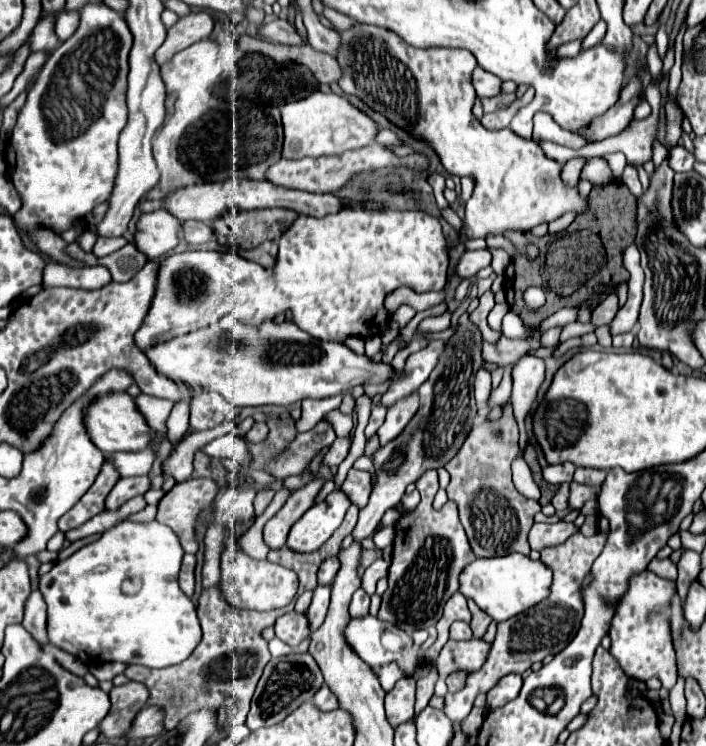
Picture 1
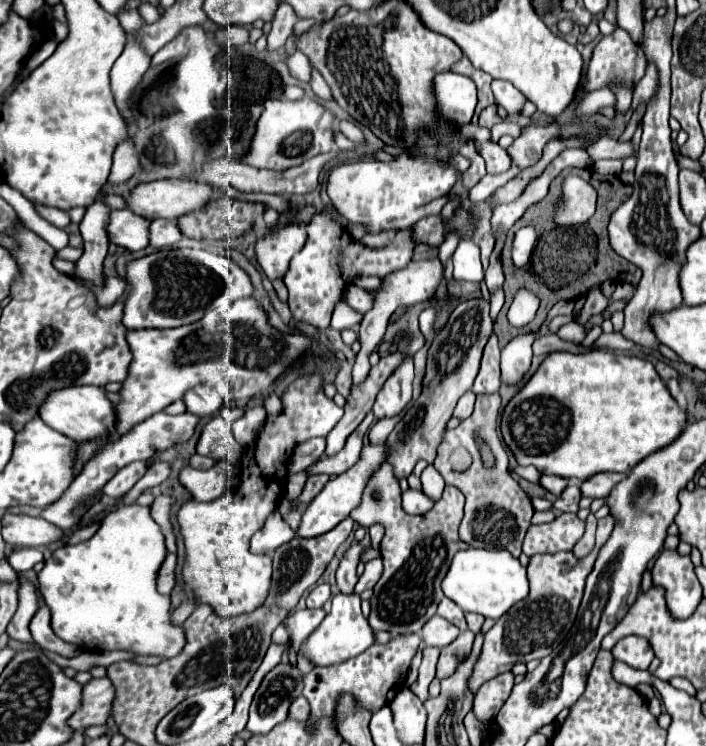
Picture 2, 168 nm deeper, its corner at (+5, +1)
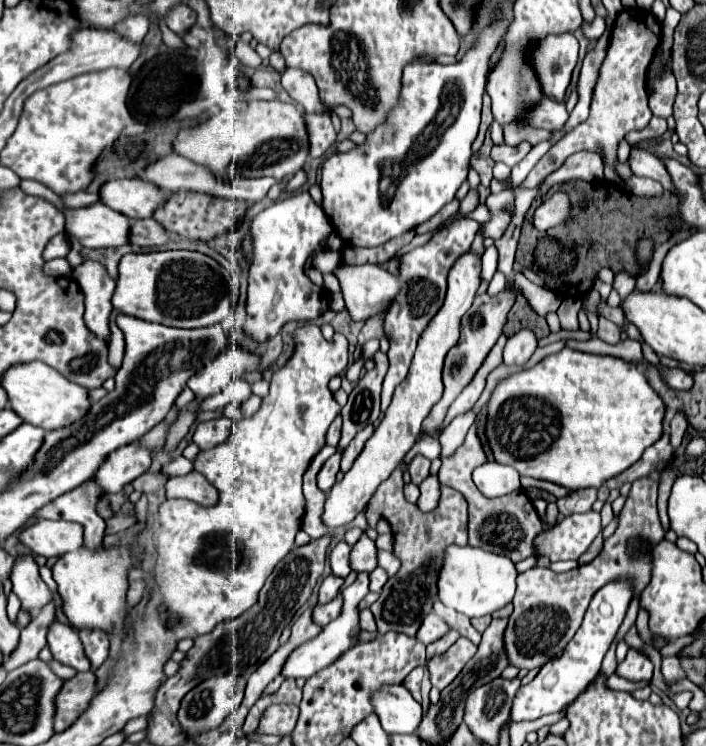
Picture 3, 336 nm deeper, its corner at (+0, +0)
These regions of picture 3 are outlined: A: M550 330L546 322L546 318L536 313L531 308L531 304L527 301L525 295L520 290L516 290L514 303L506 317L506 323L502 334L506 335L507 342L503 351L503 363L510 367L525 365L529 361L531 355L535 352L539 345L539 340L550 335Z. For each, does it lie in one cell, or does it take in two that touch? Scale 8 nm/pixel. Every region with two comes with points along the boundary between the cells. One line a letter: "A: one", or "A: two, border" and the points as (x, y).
A: two, border (507, 338), (521, 328), (526, 327), (535, 334), (538, 340)

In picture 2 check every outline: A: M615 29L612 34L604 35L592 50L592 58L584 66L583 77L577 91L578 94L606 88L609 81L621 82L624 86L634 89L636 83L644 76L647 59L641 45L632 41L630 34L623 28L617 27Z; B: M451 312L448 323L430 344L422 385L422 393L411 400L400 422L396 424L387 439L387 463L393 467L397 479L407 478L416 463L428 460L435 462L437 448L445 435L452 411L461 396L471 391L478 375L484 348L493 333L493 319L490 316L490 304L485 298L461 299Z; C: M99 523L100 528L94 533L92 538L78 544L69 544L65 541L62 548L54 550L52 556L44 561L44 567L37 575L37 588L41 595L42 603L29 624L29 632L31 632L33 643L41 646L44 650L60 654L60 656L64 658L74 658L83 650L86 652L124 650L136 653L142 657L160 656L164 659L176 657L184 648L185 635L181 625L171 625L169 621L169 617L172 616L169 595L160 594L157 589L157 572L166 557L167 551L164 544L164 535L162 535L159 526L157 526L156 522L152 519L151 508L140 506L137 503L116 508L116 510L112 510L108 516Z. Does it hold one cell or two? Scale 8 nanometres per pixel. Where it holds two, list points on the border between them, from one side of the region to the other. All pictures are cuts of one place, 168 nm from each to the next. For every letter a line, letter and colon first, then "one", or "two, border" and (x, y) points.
A: one
B: one
C: two, border (42, 602), (49, 610), (50, 625), (53, 632), (65, 641), (76, 644), (82, 650)

